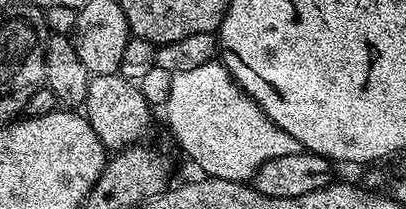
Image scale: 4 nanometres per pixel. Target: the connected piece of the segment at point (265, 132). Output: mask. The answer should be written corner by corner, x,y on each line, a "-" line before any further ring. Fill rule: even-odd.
212,60
195,70
182,71
171,76
164,98
166,119
171,133
181,149
198,165
205,176
247,182
263,163
283,155
296,155
303,152
302,144
288,135
274,123
241,88
234,77
219,60

